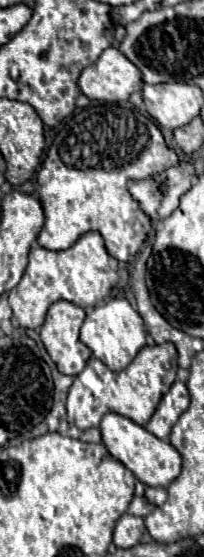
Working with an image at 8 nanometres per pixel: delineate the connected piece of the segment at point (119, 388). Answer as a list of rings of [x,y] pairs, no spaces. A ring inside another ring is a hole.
[[[170,342],[144,346],[122,372],[110,372],[106,364],[100,364],[100,360],[90,358],[86,362],[86,368],[74,378],[70,386],[68,402],[66,402],[68,422],[76,424],[80,430],[96,428],[108,410],[122,414],[140,426],[146,426],[160,398],[174,384],[176,370],[178,370],[178,352]]]

